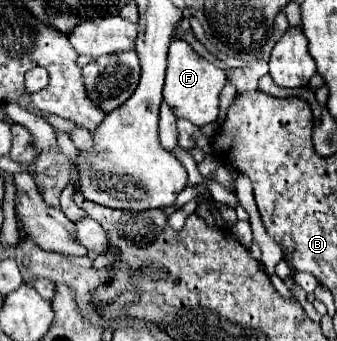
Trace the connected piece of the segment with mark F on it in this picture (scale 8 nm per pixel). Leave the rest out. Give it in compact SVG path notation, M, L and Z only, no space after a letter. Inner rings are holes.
M173 40L169 48L169 66L165 78L165 102L173 114L217 114L219 116L219 94L227 78L221 68L199 56L187 42Z

